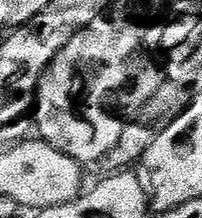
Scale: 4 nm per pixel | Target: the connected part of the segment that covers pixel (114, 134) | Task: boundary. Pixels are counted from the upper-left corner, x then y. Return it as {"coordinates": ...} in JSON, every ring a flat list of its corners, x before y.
{"coordinates":[[109,18,98,19,92,24,89,24,88,27,80,29,78,34,74,34,74,36,66,42,66,46,62,46,62,48,58,50,48,68,41,74,40,84,36,88,34,117,36,116,36,128,40,131,37,132,39,139,45,140,47,144,54,146,58,150,62,150,62,154,66,154,70,158,80,161,81,165,84,166,89,166,88,164,94,163,95,160,103,161,109,153,116,148,117,144,120,143,122,130,126,123,126,117,124,117,124,115,126,115,127,112,134,111,135,108,136,111,143,109,146,101,155,94,162,79,161,69,159,67,156,69,155,62,157,63,157,61,146,51,145,45,142,43,141,33,139,31,136,33,132,28,119,28,114,21,108,19]]}

